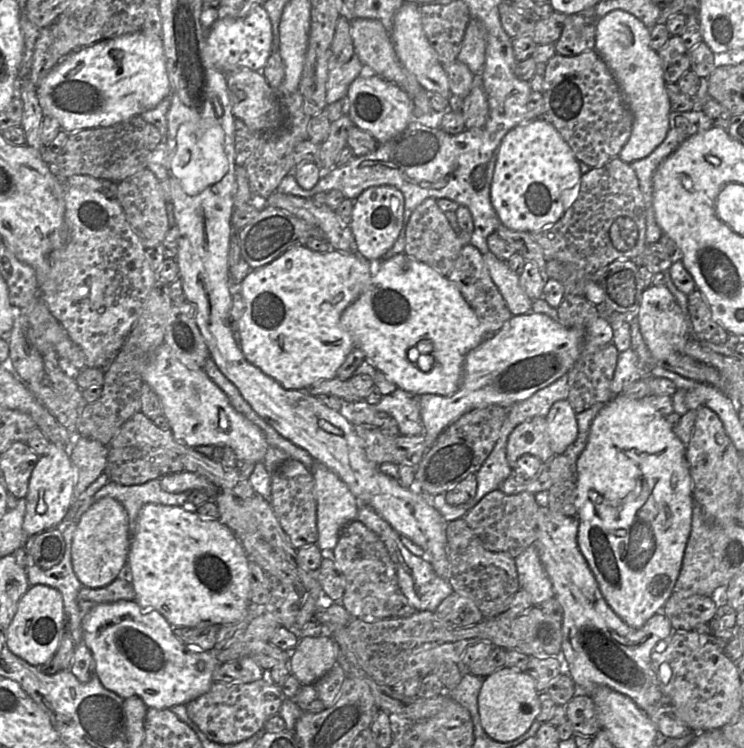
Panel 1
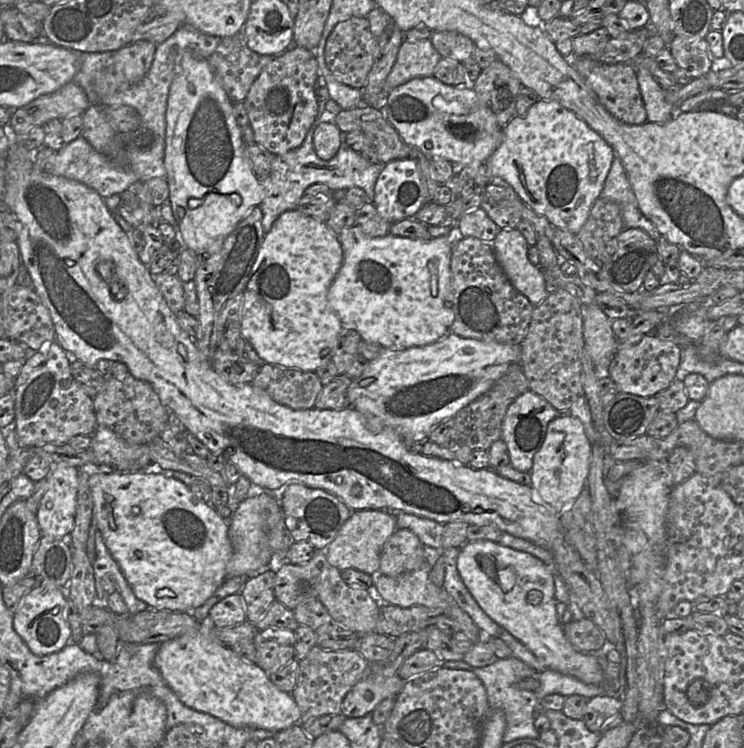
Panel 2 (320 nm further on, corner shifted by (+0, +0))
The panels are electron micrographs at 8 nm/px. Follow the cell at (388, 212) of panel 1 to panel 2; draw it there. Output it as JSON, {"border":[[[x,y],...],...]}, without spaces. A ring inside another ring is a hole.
{"border":[[[410,158],[393,160],[384,165],[374,187],[374,200],[378,214],[390,223],[397,223],[414,216],[427,203],[427,188]]]}

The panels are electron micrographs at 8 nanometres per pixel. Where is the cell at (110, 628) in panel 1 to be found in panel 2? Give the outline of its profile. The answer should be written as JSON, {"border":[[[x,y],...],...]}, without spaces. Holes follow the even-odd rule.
{"border":[[[208,619],[200,620],[197,632],[185,634],[160,644],[154,664],[167,685],[183,704],[200,712],[208,713],[237,728],[262,728],[279,732],[300,723],[301,711],[291,693],[274,685],[269,675],[256,663],[244,660],[212,638],[212,625]]]}

